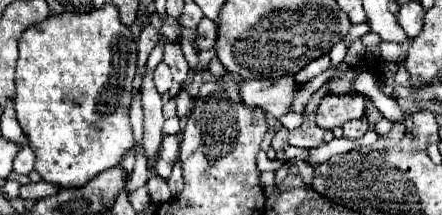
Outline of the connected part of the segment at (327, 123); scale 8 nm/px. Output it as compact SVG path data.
M362 94L350 96L326 96L316 110L316 124L324 130L342 126L348 120L358 120L364 116L364 98Z

